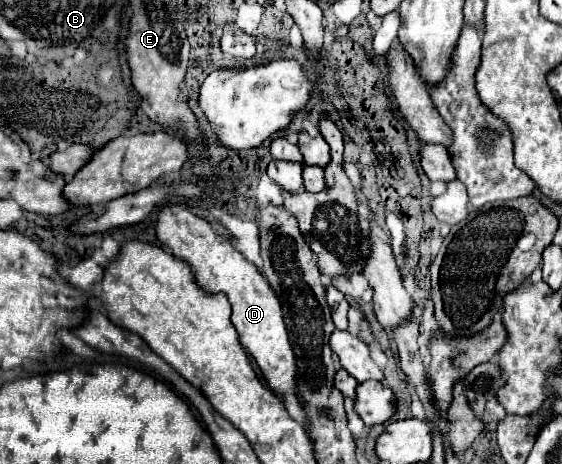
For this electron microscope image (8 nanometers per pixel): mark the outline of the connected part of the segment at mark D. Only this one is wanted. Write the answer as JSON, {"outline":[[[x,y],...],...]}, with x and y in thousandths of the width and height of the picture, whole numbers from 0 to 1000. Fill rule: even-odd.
{"outline":[[[319,438],[290,442],[279,459],[276,476],[279,515],[319,558],[333,563],[347,588],[351,610],[368,631],[400,631],[411,653],[411,696],[425,718],[425,735],[432,752],[457,778],[472,821],[493,851],[507,851],[511,843],[525,847],[525,765],[518,756],[514,722],[504,696],[500,653],[475,610],[475,601],[457,584],[450,567],[443,567],[407,515],[390,511],[372,476],[351,468],[333,446]]]}

